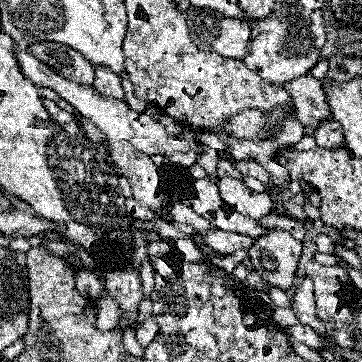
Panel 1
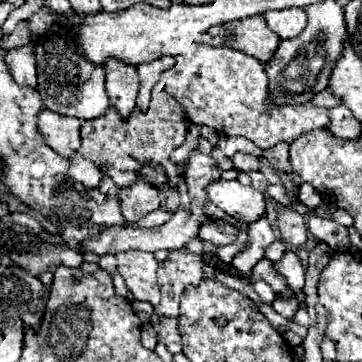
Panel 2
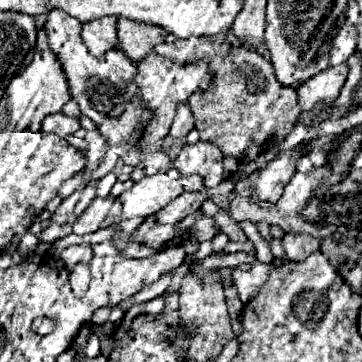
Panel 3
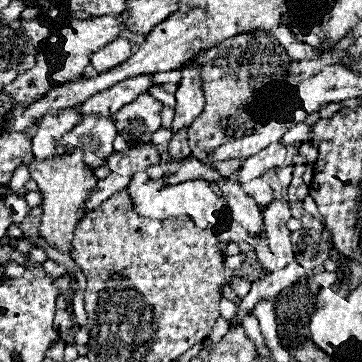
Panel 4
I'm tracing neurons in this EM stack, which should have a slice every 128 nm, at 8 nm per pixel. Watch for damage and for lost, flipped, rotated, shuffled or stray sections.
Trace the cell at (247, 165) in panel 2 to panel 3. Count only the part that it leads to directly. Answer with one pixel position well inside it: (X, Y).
(156, 162)

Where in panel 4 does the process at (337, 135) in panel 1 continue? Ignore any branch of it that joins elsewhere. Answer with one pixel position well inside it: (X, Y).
(106, 103)

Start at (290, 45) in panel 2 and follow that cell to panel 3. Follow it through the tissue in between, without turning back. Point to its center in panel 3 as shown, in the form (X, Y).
(104, 88)

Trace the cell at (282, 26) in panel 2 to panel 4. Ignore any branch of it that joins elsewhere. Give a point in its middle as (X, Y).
(116, 52)

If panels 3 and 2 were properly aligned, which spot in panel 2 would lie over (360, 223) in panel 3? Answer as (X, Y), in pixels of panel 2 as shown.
(23, 256)

